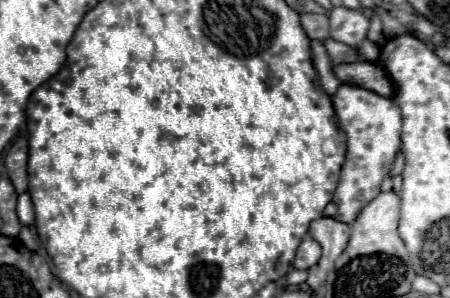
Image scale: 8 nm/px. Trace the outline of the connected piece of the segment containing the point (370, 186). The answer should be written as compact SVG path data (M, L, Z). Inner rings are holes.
M342 84L332 96L332 102L338 122L348 134L346 162L342 166L342 176L332 198L332 202L338 206L338 214L334 216L334 220L354 224L360 208L364 208L364 204L370 204L380 194L380 184L390 172L392 162L396 160L396 154L400 150L402 116L400 108L390 98L382 98L354 84Z

